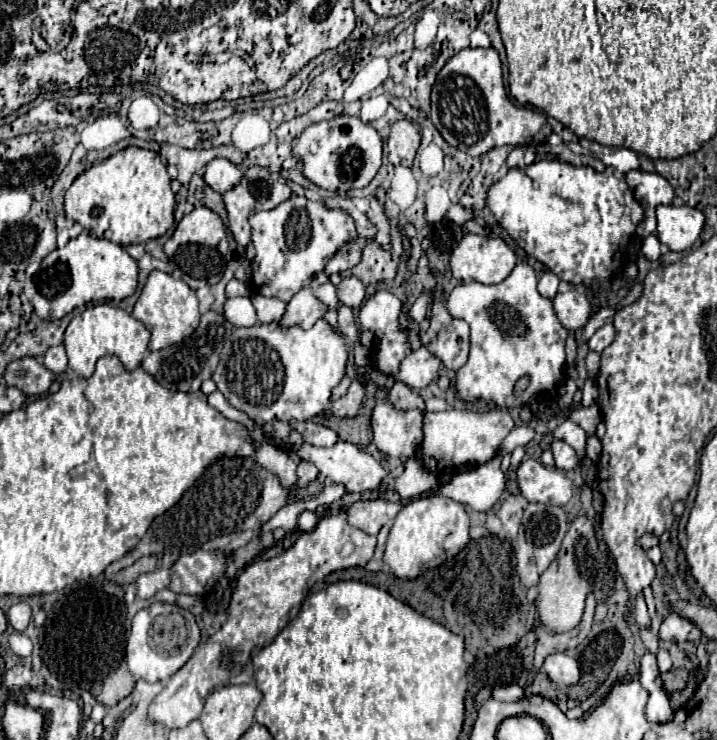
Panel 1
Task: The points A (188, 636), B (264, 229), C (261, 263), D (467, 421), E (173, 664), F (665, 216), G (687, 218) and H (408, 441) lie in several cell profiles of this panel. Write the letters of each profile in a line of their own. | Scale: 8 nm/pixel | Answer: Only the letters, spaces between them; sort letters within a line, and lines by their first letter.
A E
B C
D
F G
H

